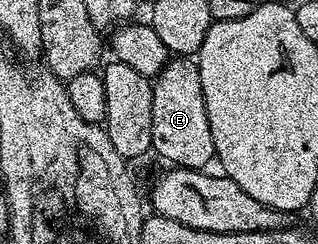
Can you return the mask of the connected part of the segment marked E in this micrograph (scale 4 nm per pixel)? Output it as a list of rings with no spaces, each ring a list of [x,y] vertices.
[[[172,57],[169,58],[168,64],[162,68],[160,71],[160,74],[156,76],[153,84],[152,84],[152,96],[154,97],[154,125],[152,126],[152,151],[155,152],[155,154],[160,154],[162,158],[165,159],[166,162],[165,164],[168,165],[175,165],[177,167],[190,167],[193,169],[204,169],[207,168],[209,165],[207,164],[208,162],[213,162],[213,160],[216,159],[216,150],[214,149],[214,133],[210,133],[210,117],[206,117],[206,101],[202,97],[202,77],[200,76],[200,68],[197,66],[195,62],[191,58],[188,57]]]

